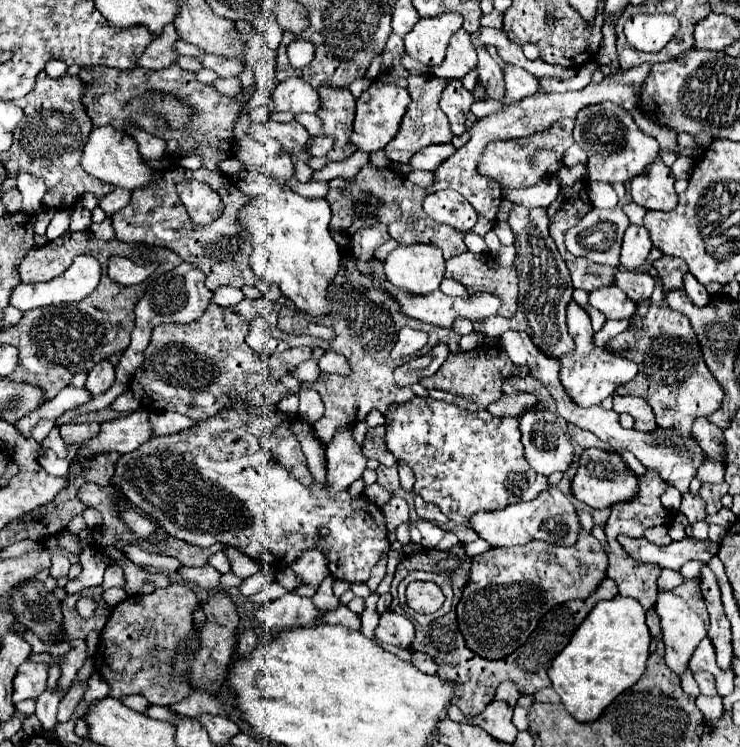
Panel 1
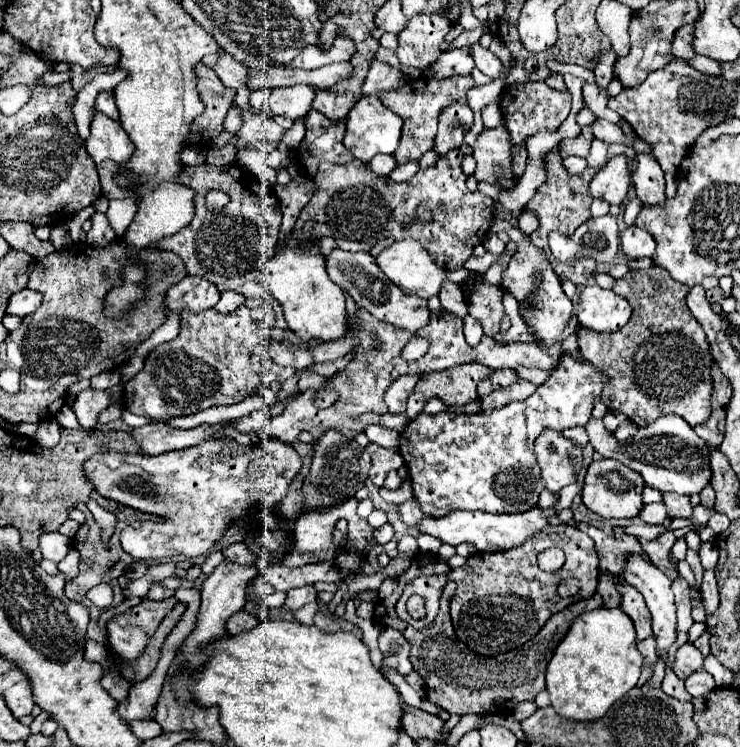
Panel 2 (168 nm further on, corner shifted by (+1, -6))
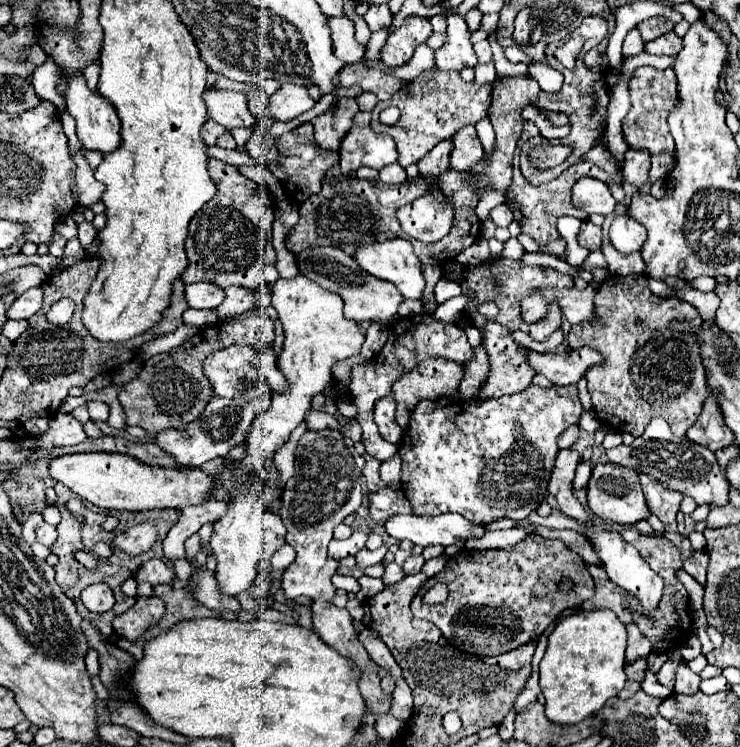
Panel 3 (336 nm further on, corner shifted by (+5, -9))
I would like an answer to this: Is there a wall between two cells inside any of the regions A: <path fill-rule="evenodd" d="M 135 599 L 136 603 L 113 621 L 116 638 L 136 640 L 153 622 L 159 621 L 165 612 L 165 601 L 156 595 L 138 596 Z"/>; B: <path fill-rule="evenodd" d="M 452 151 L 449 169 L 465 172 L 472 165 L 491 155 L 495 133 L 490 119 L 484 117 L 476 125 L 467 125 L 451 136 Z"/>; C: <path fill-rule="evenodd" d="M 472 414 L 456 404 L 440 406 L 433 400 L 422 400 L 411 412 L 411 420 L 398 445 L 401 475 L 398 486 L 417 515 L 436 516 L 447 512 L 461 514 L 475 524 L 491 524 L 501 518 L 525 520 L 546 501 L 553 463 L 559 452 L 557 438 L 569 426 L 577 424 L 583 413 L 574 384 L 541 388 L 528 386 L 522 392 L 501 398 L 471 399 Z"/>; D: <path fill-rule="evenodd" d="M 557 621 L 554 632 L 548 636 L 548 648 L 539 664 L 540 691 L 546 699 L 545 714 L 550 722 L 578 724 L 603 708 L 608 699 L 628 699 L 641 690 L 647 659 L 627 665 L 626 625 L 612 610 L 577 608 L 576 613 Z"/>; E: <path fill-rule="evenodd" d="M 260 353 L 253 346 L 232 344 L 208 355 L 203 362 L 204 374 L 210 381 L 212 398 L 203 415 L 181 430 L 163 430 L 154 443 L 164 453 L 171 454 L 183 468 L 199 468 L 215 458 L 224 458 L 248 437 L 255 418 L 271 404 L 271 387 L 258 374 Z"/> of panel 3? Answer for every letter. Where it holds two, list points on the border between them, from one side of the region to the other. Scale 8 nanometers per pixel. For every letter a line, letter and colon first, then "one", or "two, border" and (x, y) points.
A: one
B: two, border (475, 125), (474, 129), (486, 155)
C: one
D: two, border (626, 664), (623, 668), (625, 681), (623, 688), (617, 696)
E: one

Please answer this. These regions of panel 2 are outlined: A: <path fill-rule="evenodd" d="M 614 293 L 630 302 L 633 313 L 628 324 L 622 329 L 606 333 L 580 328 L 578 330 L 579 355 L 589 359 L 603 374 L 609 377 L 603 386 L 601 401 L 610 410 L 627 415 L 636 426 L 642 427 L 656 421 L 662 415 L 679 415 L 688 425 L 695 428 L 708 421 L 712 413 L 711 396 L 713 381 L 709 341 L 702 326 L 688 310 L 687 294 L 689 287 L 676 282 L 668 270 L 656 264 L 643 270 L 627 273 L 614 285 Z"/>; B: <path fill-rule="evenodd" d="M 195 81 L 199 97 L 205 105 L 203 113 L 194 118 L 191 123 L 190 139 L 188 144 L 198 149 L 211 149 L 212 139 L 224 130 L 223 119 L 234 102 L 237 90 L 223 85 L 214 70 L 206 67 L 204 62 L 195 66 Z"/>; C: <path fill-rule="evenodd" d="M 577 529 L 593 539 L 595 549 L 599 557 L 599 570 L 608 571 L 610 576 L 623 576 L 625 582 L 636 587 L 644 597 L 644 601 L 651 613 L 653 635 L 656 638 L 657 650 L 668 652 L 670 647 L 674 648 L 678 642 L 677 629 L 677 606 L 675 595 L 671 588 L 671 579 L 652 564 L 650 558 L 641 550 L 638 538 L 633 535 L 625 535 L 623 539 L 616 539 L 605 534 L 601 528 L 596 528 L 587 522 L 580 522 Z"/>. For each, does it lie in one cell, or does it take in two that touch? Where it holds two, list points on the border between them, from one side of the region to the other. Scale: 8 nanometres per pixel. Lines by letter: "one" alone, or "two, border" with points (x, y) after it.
A: one
B: one
C: two, border (650, 562), (641, 555), (634, 552), (630, 553), (625, 558), (622, 574)

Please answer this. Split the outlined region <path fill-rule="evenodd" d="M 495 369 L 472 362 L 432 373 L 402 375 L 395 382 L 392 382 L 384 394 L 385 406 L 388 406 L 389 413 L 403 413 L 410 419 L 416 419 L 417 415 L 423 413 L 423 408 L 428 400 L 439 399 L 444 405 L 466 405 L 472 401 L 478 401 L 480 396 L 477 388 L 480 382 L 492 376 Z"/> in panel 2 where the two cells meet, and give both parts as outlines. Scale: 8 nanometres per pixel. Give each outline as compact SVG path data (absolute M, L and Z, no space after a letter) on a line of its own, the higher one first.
M472 362L444 371L425 373L408 397L405 414L410 419L416 419L417 415L423 413L425 403L432 397L439 399L446 406L460 406L478 401L479 383L492 376L493 372L495 369Z
M421 374L402 375L392 382L384 394L385 406L389 413L403 413L407 408L408 397L418 384Z

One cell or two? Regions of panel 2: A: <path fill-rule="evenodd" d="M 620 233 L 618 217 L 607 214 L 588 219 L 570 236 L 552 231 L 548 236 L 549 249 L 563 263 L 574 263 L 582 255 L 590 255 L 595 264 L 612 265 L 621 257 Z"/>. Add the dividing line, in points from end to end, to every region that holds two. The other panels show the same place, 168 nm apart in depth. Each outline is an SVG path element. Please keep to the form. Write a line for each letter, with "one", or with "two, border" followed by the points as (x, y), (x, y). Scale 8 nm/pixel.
A: one

